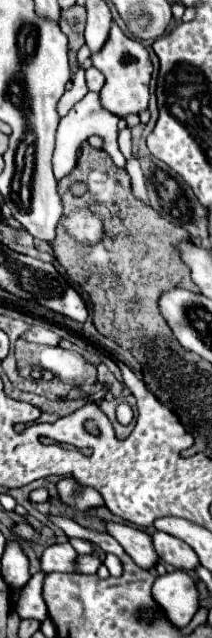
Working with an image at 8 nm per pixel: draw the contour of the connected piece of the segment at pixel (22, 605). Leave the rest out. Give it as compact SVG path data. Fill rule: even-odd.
M36 572L28 584L20 590L20 598L16 602L16 612L20 618L38 618L44 622L48 618L48 610L42 597L42 584L46 574Z

